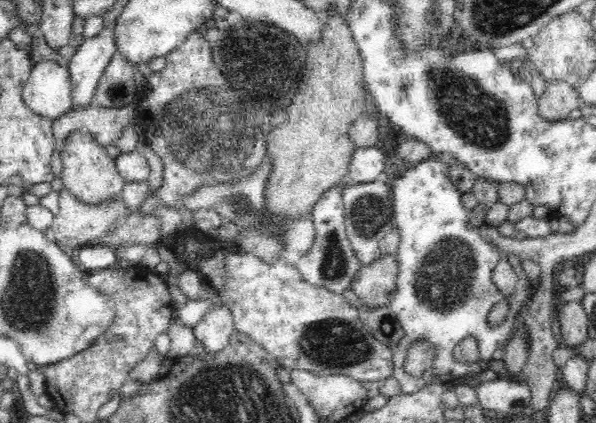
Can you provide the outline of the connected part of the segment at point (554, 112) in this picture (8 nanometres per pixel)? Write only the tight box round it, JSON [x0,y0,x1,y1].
[537,80,580,120]

